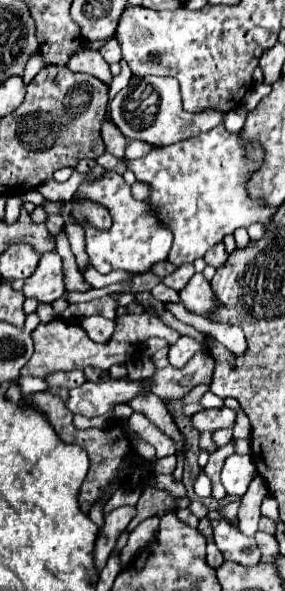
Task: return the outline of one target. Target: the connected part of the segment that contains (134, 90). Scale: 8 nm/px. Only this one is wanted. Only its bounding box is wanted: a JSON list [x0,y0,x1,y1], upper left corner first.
[108,75,222,147]

